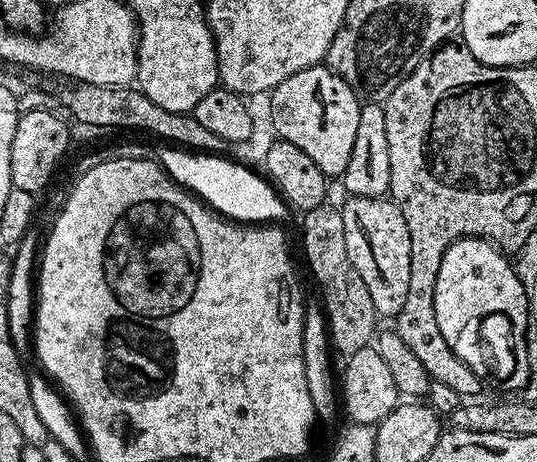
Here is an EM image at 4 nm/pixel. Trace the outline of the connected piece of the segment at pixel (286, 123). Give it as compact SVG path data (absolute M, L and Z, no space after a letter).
M326 66L306 68L281 82L269 93L271 99L271 124L275 127L275 136L281 140L293 142L297 150L305 150L317 166L329 178L342 177L349 166L349 158L353 154L353 138L357 138L357 118L361 107L360 97L345 83L337 73Z

